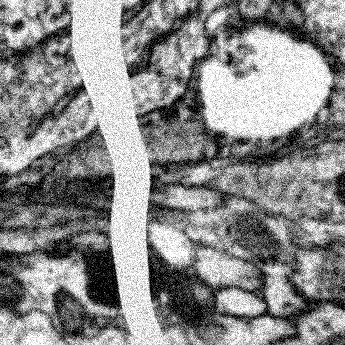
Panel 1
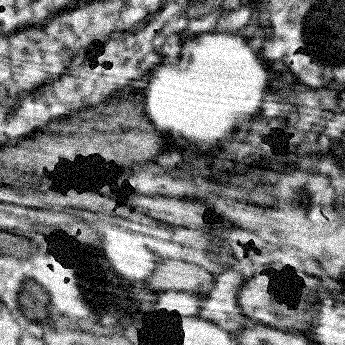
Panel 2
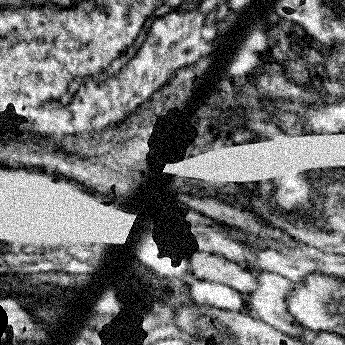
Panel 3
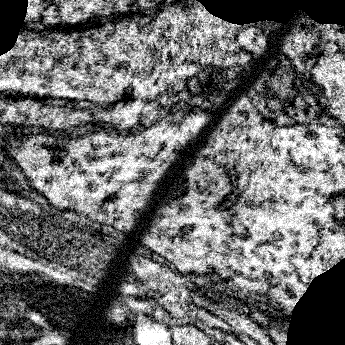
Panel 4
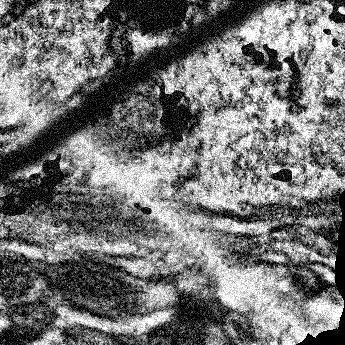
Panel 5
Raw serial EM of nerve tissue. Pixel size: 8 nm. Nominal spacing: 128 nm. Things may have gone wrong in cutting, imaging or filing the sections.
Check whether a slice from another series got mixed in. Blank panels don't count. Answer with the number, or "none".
none

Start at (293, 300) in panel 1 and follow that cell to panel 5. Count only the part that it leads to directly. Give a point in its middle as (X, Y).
(331, 310)

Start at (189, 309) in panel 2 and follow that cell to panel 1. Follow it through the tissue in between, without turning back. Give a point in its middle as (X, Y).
(235, 302)

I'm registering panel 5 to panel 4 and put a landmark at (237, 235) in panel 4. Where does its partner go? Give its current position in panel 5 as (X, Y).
(238, 144)

